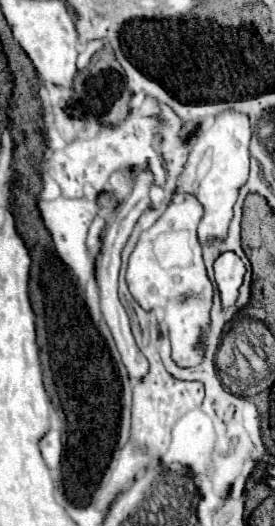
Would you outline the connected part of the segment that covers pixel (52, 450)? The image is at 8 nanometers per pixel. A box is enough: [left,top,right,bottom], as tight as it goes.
[40,429,62,467]

